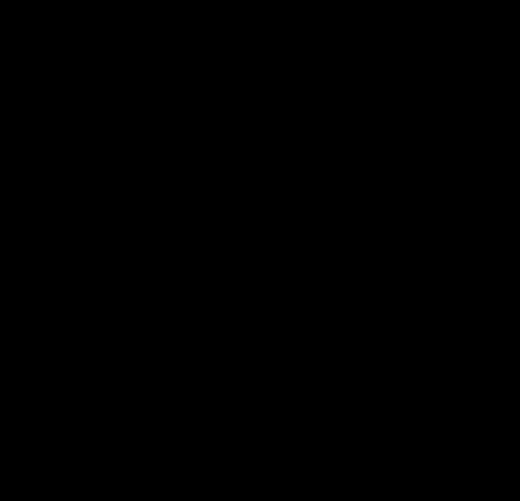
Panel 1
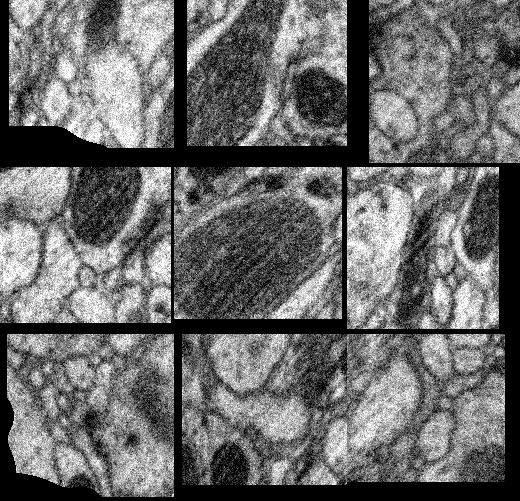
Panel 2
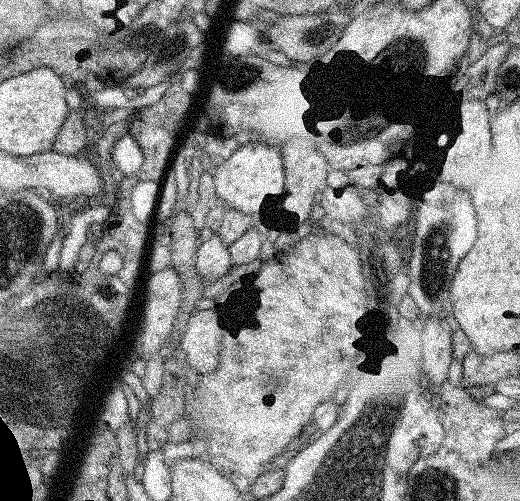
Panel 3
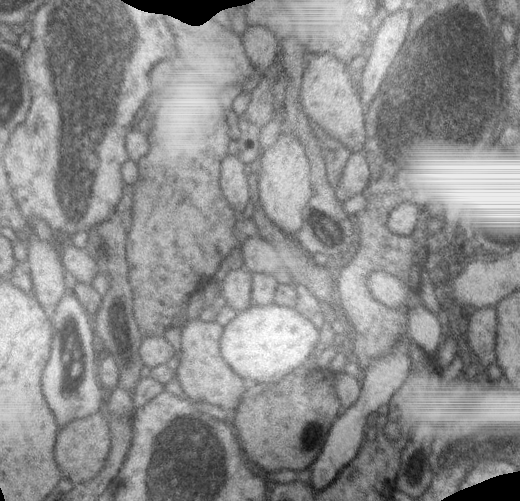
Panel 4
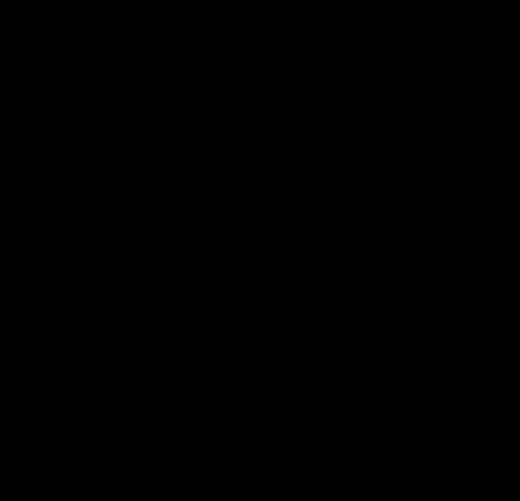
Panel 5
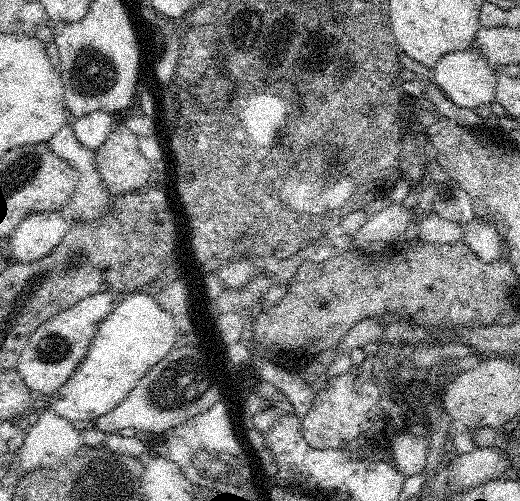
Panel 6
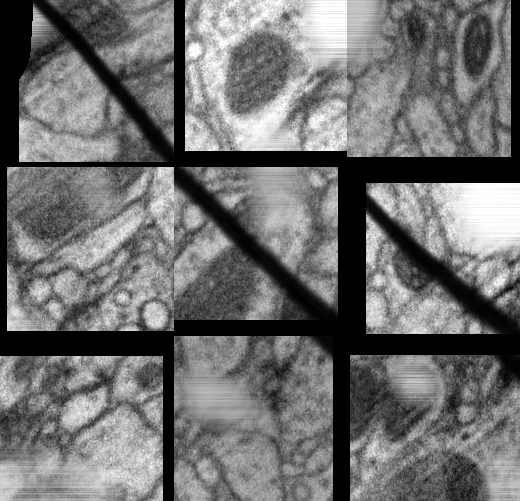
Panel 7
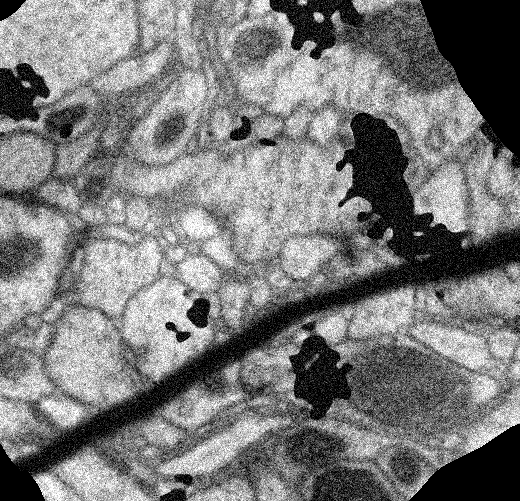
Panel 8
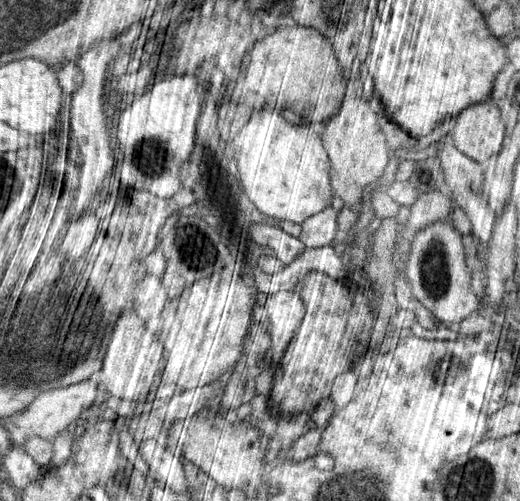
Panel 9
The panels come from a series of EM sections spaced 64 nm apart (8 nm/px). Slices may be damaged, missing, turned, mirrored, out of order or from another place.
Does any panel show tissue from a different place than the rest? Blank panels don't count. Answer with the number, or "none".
6

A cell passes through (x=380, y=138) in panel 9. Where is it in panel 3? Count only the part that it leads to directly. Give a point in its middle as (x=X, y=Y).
(x=305, y=170)

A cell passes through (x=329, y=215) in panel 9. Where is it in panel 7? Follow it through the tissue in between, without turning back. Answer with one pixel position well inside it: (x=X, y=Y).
(x=492, y=276)

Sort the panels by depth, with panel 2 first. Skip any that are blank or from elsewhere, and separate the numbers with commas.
2, 3, 4, 7, 8, 9

